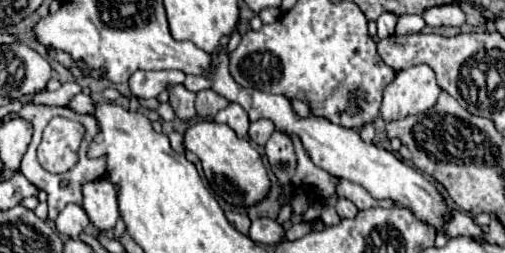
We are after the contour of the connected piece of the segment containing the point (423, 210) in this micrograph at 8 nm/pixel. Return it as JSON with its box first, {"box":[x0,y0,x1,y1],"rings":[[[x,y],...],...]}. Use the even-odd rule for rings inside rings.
{"box":[213,52,451,234],"rings":[[[227,52],[215,56],[213,82],[215,82],[213,90],[217,94],[243,106],[243,110],[249,114],[249,122],[267,118],[267,120],[275,122],[279,132],[297,134],[303,142],[305,152],[309,154],[309,158],[313,160],[315,166],[331,172],[337,178],[343,178],[343,180],[349,180],[349,182],[363,186],[373,198],[389,198],[389,200],[409,208],[415,214],[415,218],[433,226],[439,234],[445,234],[445,224],[451,218],[451,208],[447,206],[445,198],[441,196],[441,192],[431,182],[427,182],[427,178],[419,170],[403,164],[399,158],[395,158],[393,152],[377,148],[375,144],[365,144],[355,130],[335,126],[329,120],[323,120],[317,116],[297,118],[291,102],[285,96],[275,96],[275,94],[261,92],[261,90],[253,90],[253,88],[241,88],[231,78],[231,74],[227,70]]]}

